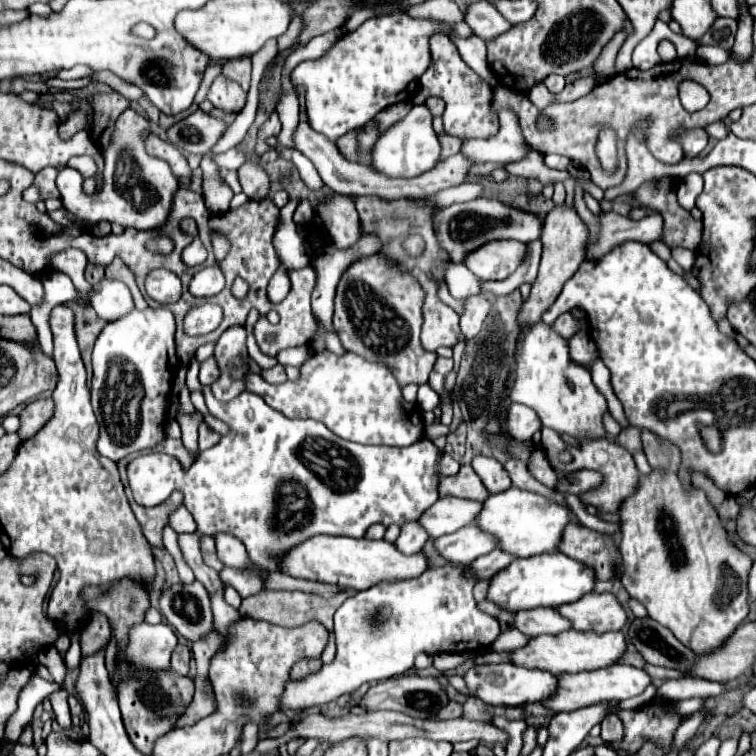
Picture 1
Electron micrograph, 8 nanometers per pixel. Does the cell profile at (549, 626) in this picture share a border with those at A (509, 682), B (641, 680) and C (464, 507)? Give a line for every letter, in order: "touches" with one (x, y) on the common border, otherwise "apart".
A: apart
B: apart
C: apart

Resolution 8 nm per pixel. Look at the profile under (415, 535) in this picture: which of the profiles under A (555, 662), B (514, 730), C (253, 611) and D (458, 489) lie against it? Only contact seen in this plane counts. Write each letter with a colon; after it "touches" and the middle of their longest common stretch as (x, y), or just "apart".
A: apart
B: apart
C: apart
D: apart

